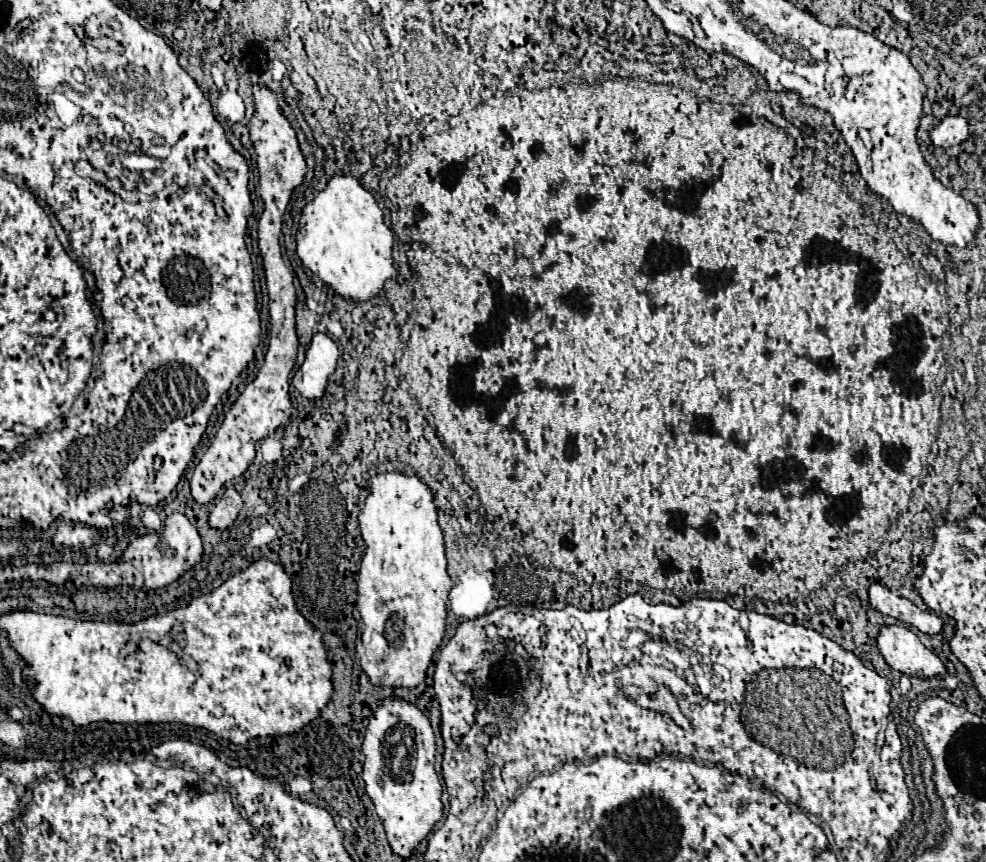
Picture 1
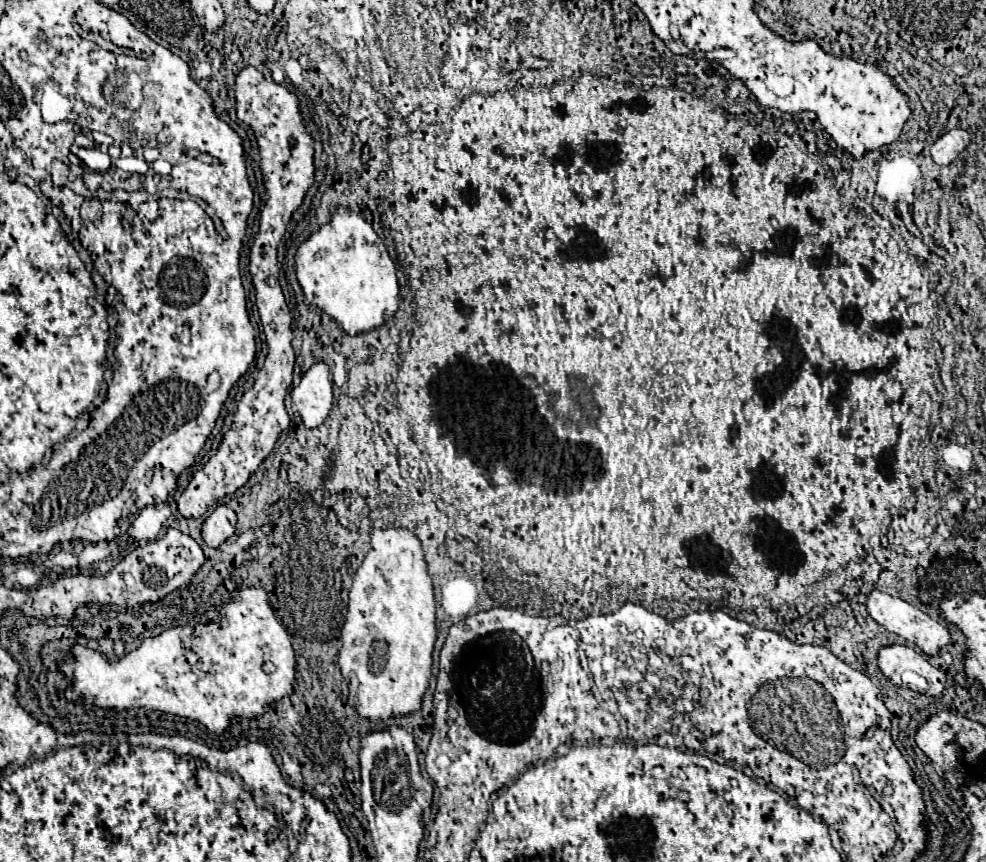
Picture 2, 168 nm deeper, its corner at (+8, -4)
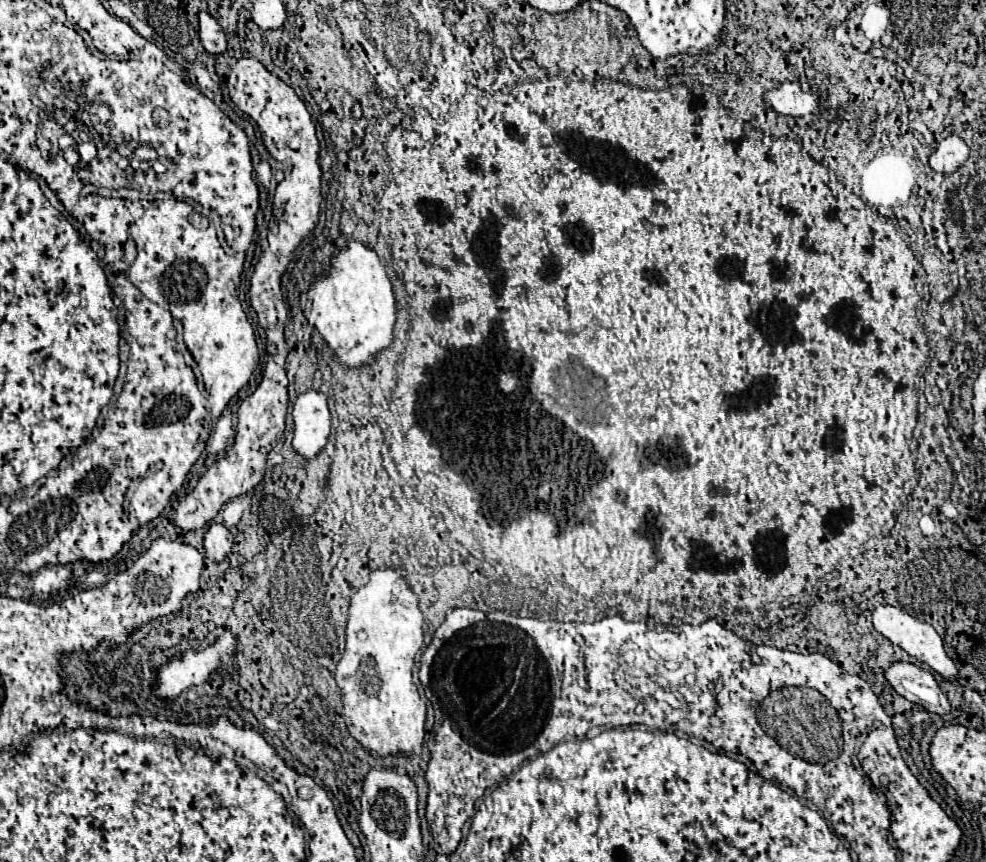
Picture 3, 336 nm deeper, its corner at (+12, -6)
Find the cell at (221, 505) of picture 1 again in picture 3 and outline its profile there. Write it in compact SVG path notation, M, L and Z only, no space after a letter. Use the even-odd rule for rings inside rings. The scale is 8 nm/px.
M214 521L208 527L206 535L204 535L206 557L210 561L216 561L218 563L218 561L222 561L226 557L226 553L230 551L230 547L232 547L232 535L230 535L230 531L222 523Z

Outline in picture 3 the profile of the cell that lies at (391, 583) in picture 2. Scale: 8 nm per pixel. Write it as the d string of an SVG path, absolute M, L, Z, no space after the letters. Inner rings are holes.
M390 565L370 573L370 581L350 597L348 621L346 621L346 649L336 669L336 683L342 691L346 727L354 739L358 739L372 755L392 753L420 753L424 739L426 705L420 699L418 687L412 681L414 661L424 645L424 617L420 611L418 595L402 577L402 567Z

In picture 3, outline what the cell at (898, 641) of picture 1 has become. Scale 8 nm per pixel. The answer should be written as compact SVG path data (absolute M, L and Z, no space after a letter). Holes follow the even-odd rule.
M896 661L884 671L884 675L888 683L896 689L896 693L900 693L912 703L922 705L926 711L932 711L938 715L944 715L950 711L950 703L930 671L924 671L914 663Z

